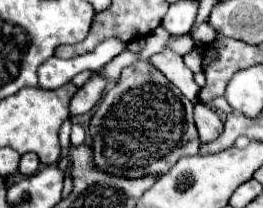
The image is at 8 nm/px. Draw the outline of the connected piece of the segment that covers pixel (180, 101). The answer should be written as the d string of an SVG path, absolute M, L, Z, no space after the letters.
M129 65L119 81L101 99L91 119L95 163L113 175L143 177L163 175L181 157L199 153L199 137L193 123L193 103L153 65Z

